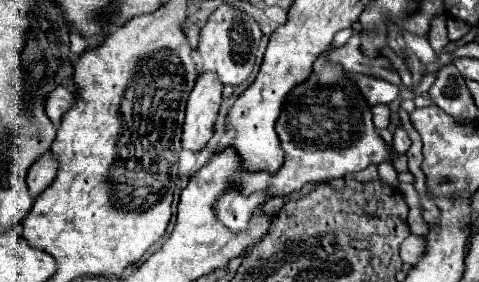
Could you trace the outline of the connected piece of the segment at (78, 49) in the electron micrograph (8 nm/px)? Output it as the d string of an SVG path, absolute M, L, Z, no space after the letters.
M71 31L69 39L72 56L79 56L88 49L85 39L79 33Z

